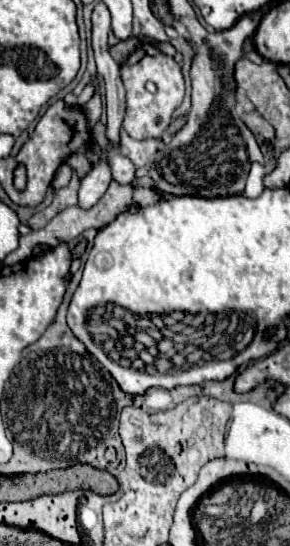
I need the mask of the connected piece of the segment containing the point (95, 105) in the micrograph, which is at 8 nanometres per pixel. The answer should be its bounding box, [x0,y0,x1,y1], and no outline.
[83,78,101,130]

